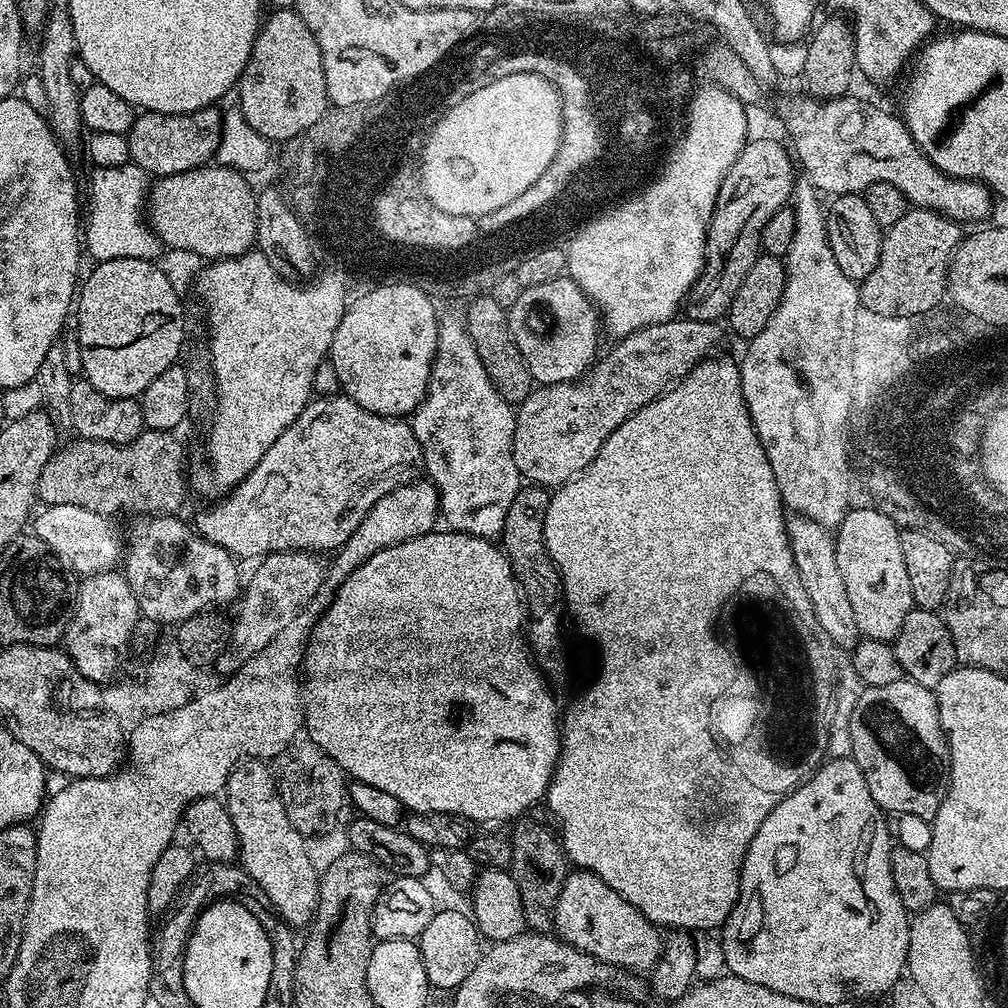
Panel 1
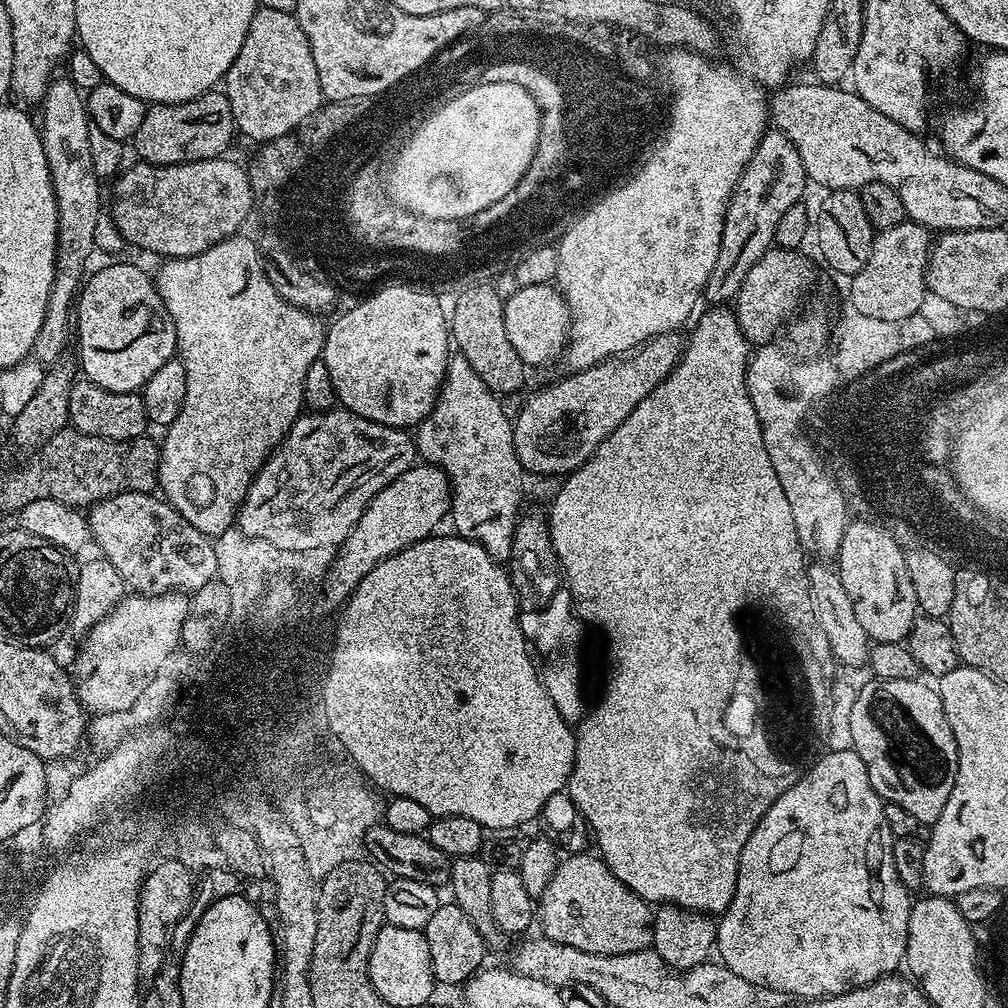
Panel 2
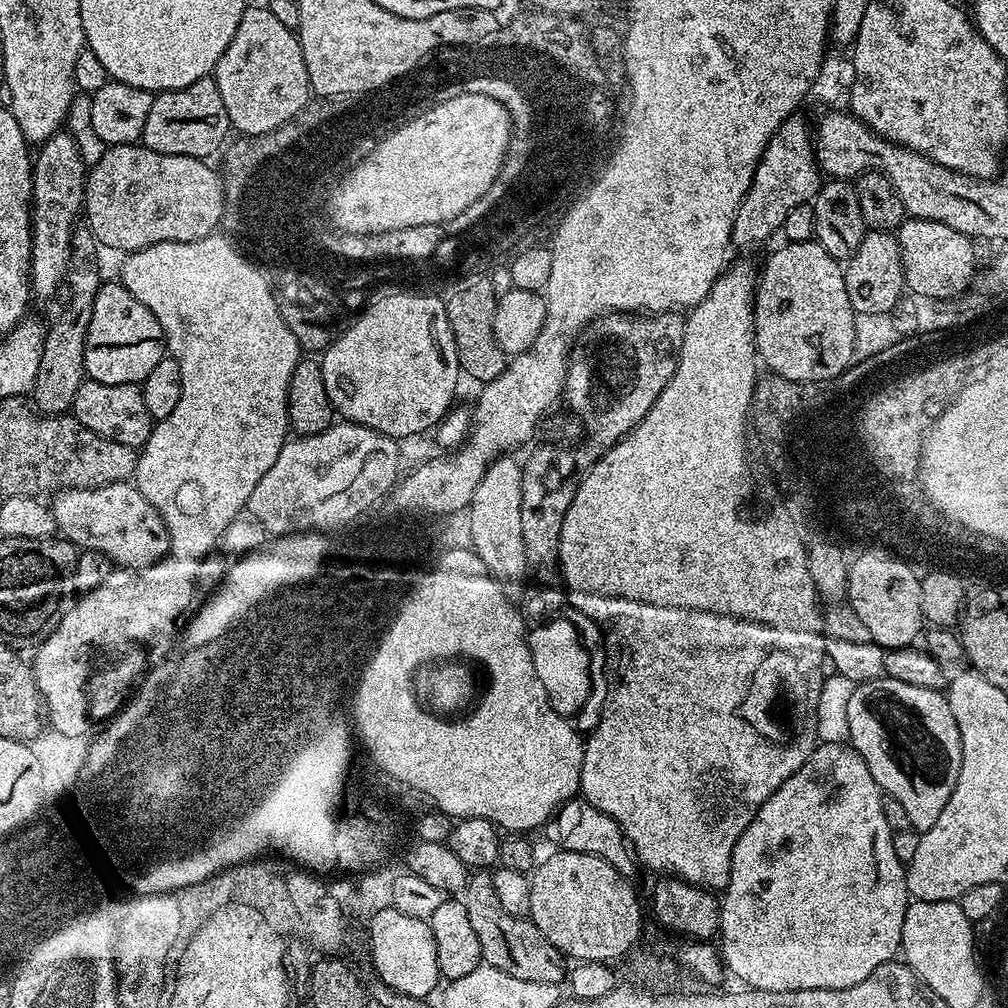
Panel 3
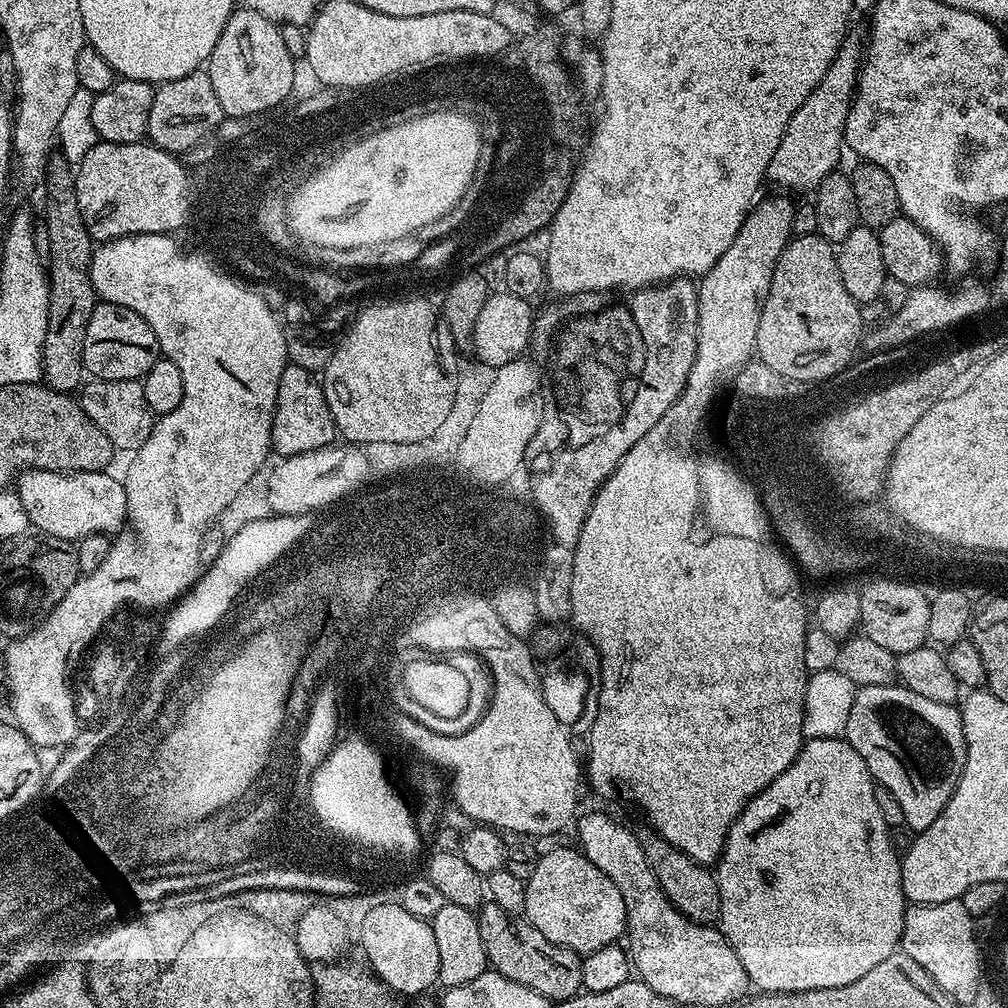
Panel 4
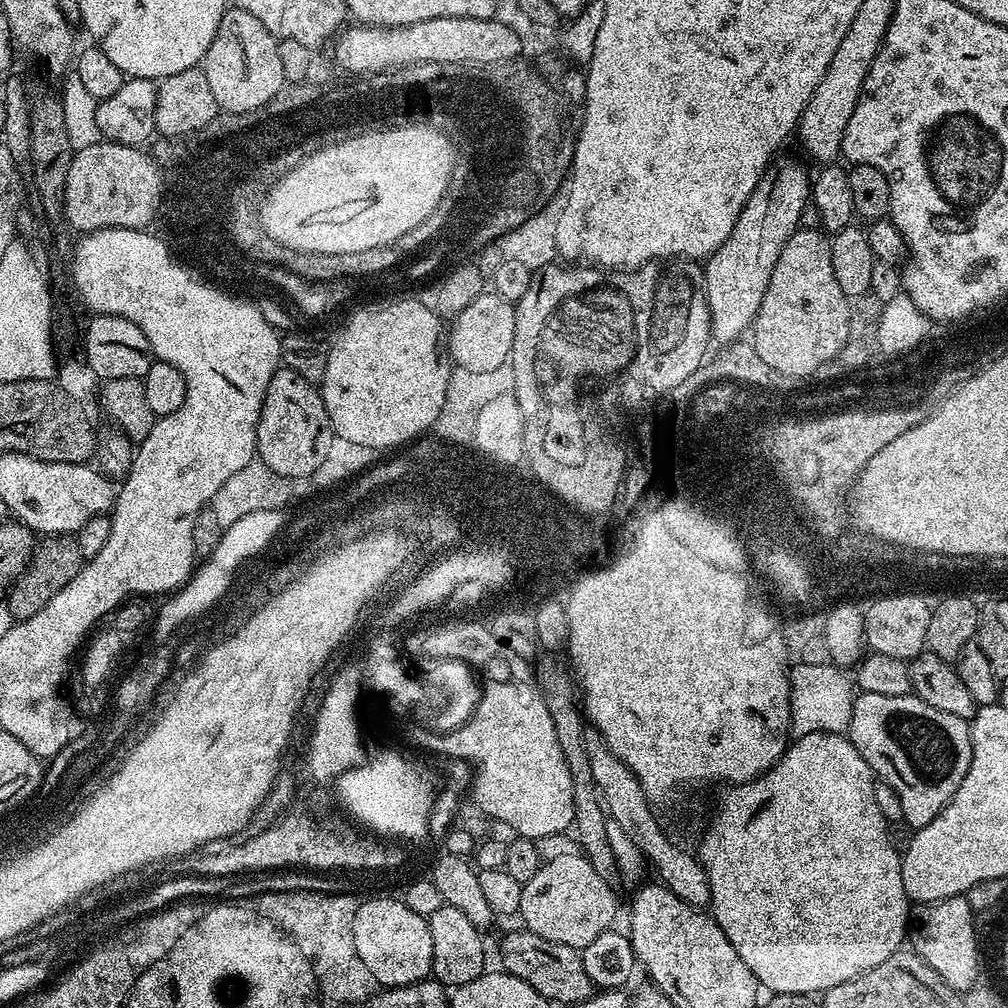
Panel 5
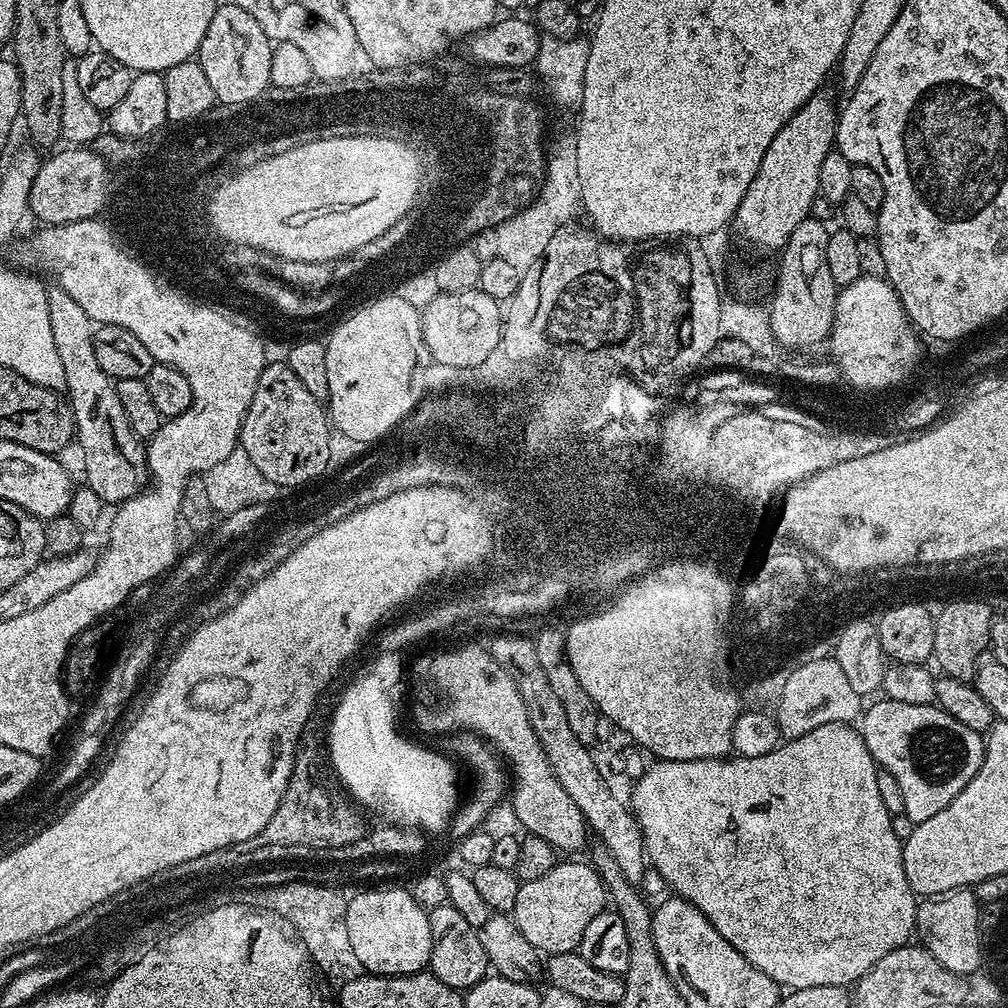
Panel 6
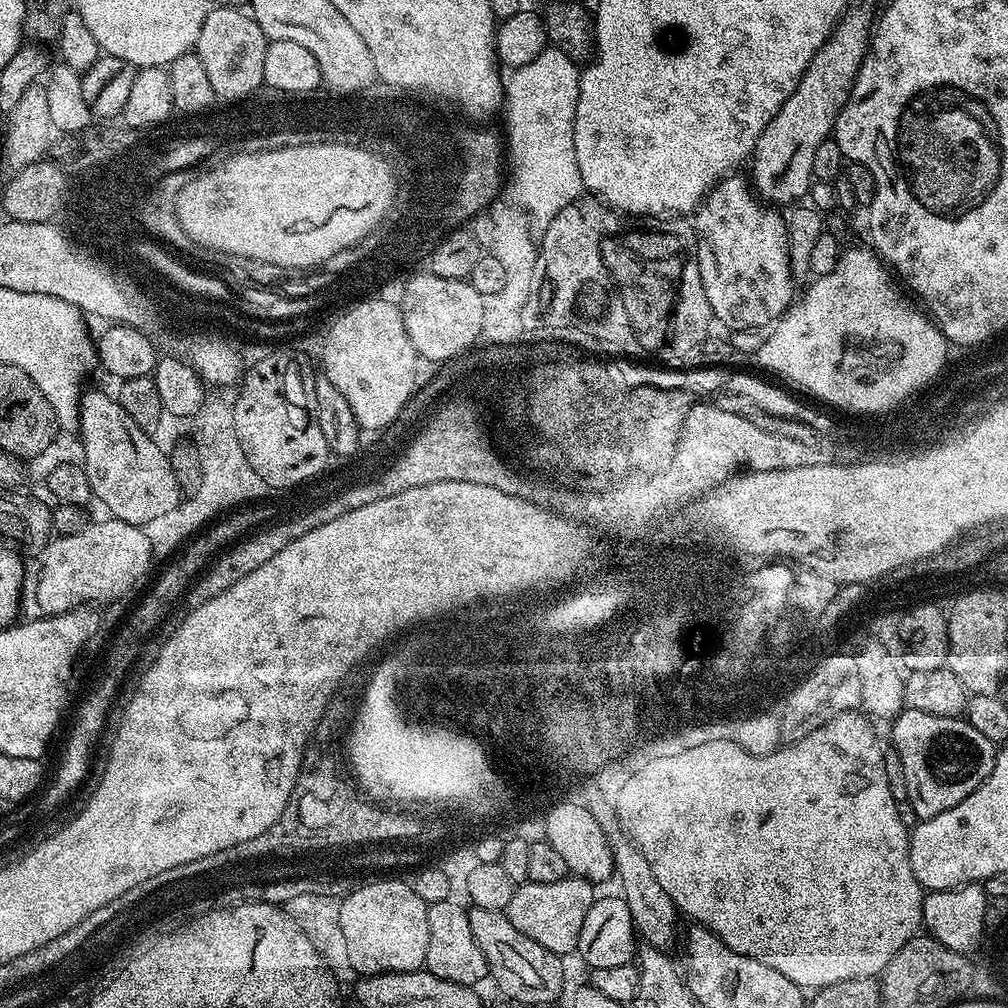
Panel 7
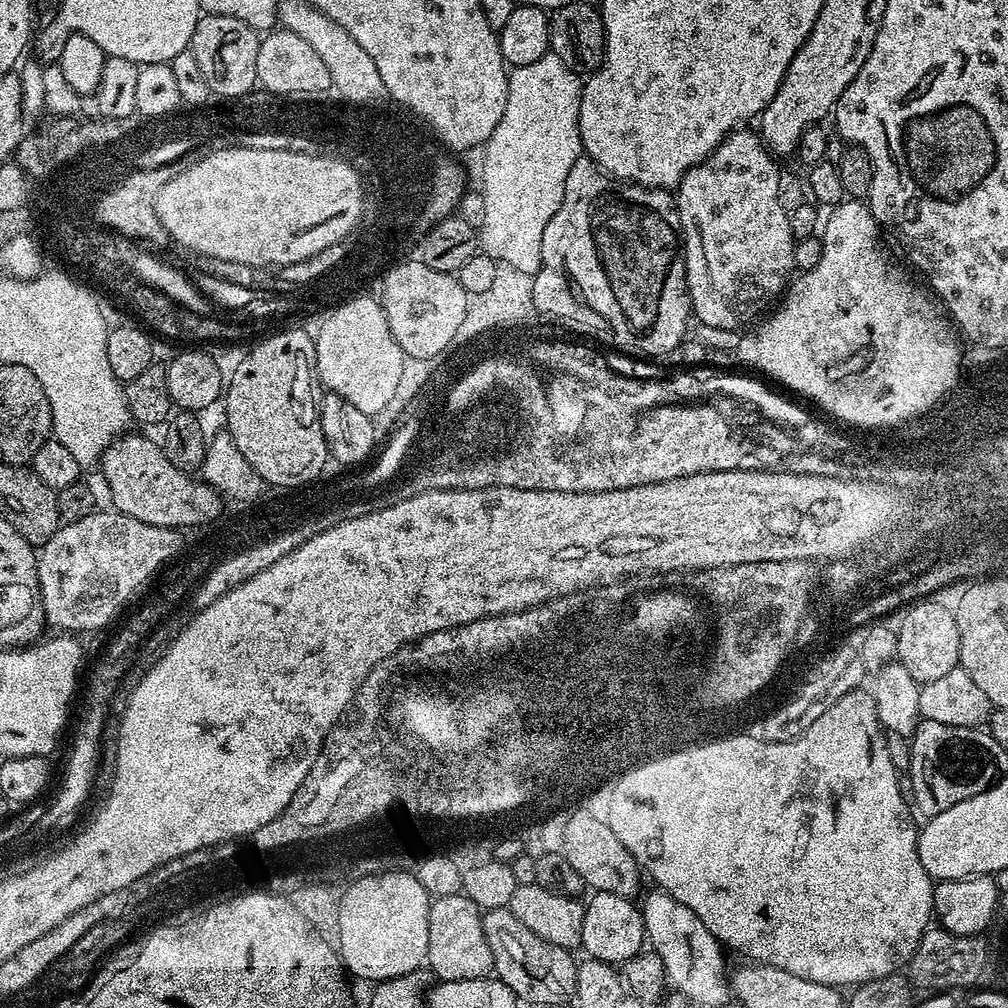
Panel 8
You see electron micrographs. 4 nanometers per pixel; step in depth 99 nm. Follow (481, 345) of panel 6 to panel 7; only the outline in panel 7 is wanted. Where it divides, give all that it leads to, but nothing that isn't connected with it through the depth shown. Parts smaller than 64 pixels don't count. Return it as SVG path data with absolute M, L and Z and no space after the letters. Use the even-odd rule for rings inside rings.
M425 271L416 274L414 282L408 288L405 300L405 320L408 322L406 334L416 348L417 357L423 353L427 353L429 357L449 356L469 344L469 340L476 335L477 329L483 328L481 323L482 300L483 296L478 290L474 290L474 286L468 280L451 280Z

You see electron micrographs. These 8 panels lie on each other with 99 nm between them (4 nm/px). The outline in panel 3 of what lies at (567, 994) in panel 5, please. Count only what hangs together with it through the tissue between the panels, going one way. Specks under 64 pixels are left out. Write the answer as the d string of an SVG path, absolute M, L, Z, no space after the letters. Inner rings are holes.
M476 870L468 877L468 885L464 887L462 899L466 906L466 914L470 918L474 935L478 937L481 961L506 974L514 974L514 978L522 978L526 982L550 982L560 984L565 979L564 953L558 951L545 938L542 930L532 924L531 919L517 918L502 910L502 902L494 894L492 877L487 871Z

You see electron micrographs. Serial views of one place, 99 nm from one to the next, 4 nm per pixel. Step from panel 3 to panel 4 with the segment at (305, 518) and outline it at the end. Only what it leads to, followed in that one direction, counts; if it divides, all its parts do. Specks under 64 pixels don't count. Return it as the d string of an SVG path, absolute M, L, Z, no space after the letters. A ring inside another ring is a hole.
M333 442L327 448L310 450L297 456L286 456L279 461L280 465L268 476L268 504L273 513L278 516L303 516L312 514L315 508L328 508L331 504L339 502L343 496L353 492L359 493L360 482L365 476L364 457L359 453L349 452L348 444L344 442Z

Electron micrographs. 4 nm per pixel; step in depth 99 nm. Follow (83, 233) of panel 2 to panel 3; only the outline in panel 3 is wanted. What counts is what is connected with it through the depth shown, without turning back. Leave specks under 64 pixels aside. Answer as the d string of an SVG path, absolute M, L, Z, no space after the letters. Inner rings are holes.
M71 131L55 132L39 145L32 166L31 282L35 299L50 299L65 283L68 266L72 263L72 233L84 207L85 179L86 165Z

